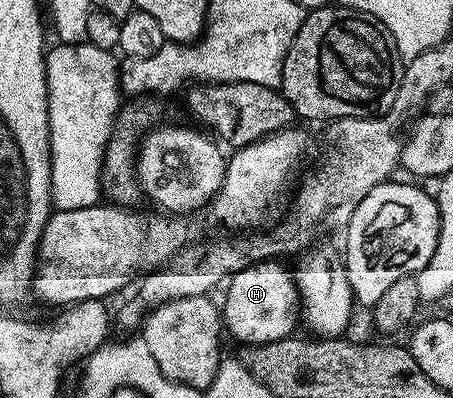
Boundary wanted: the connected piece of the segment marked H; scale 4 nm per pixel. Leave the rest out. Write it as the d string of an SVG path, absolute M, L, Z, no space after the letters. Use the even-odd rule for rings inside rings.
M277 259L260 261L251 267L243 267L243 271L232 274L225 289L225 302L220 302L219 312L223 322L223 329L237 341L242 341L242 346L265 345L281 341L284 337L294 336L296 325L299 325L299 310L301 298L297 295L297 283L293 280L293 274L287 268L281 266Z

